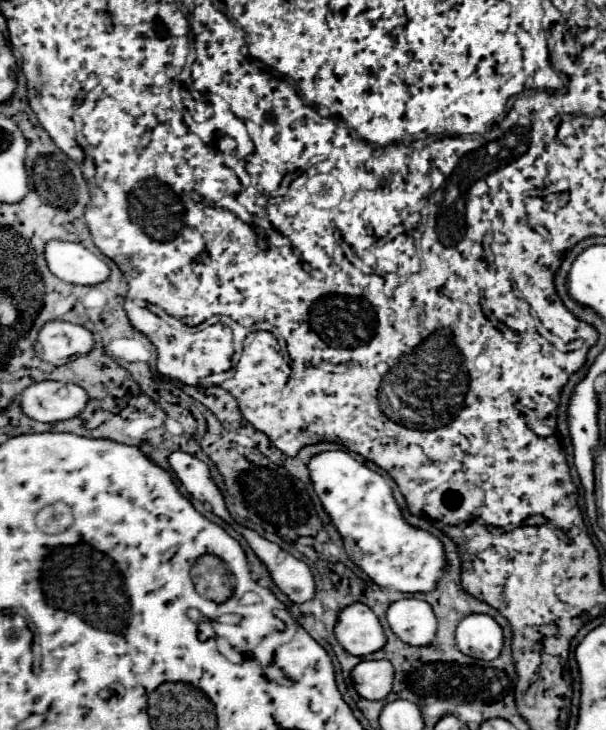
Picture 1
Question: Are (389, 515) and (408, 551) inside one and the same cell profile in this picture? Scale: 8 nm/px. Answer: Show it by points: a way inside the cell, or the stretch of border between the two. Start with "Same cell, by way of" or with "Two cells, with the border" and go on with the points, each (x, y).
Same cell, by way of (413, 545)

